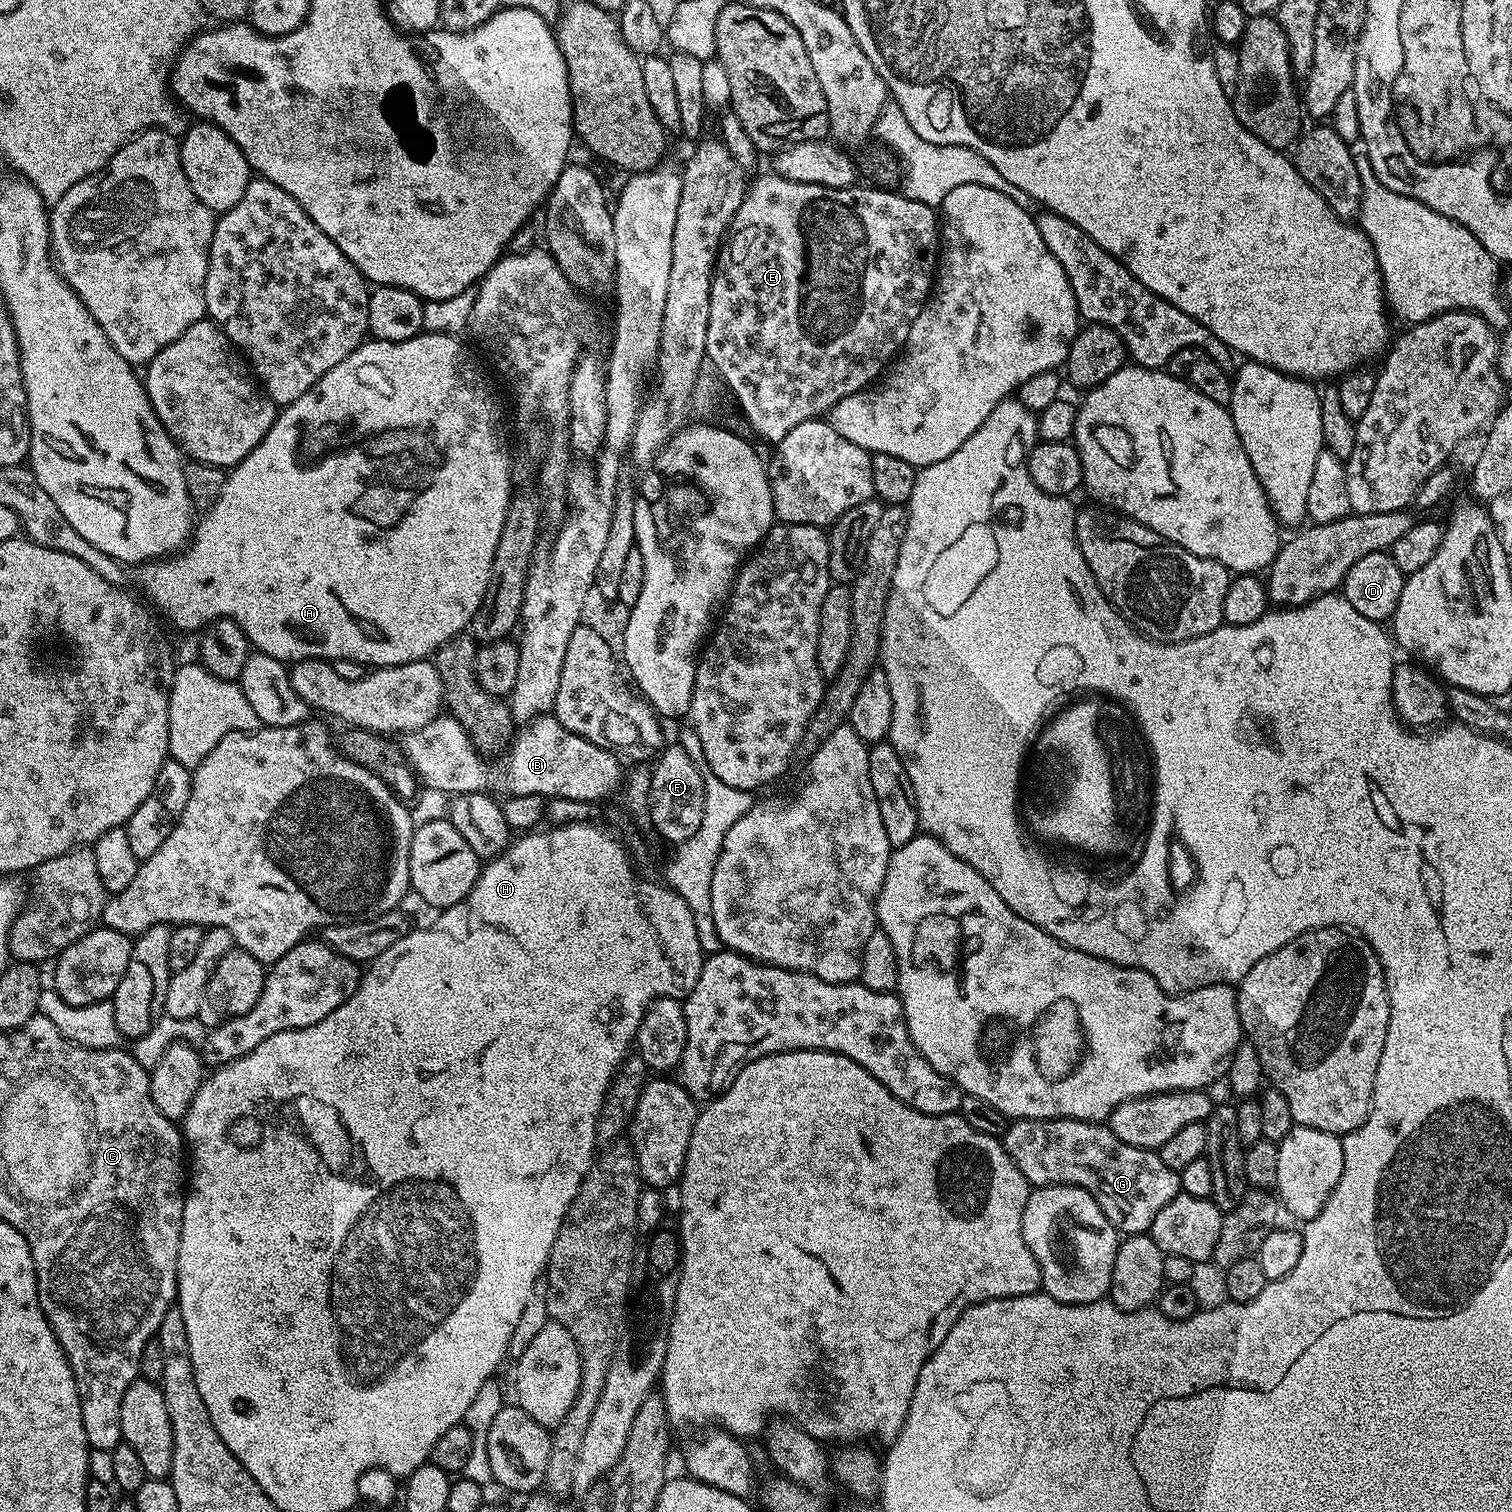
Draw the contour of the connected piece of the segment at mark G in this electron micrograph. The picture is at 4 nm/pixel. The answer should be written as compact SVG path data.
M1074 1118L1013 1120L1004 1131L1002 1143L1029 1185L1045 1188L1048 1184L1073 1184L1085 1188L1124 1236L1147 1233L1158 1218L1158 1210L1181 1193L1180 1173L1162 1162L1159 1151L1126 1146L1122 1138L1114 1138L1104 1122Z

